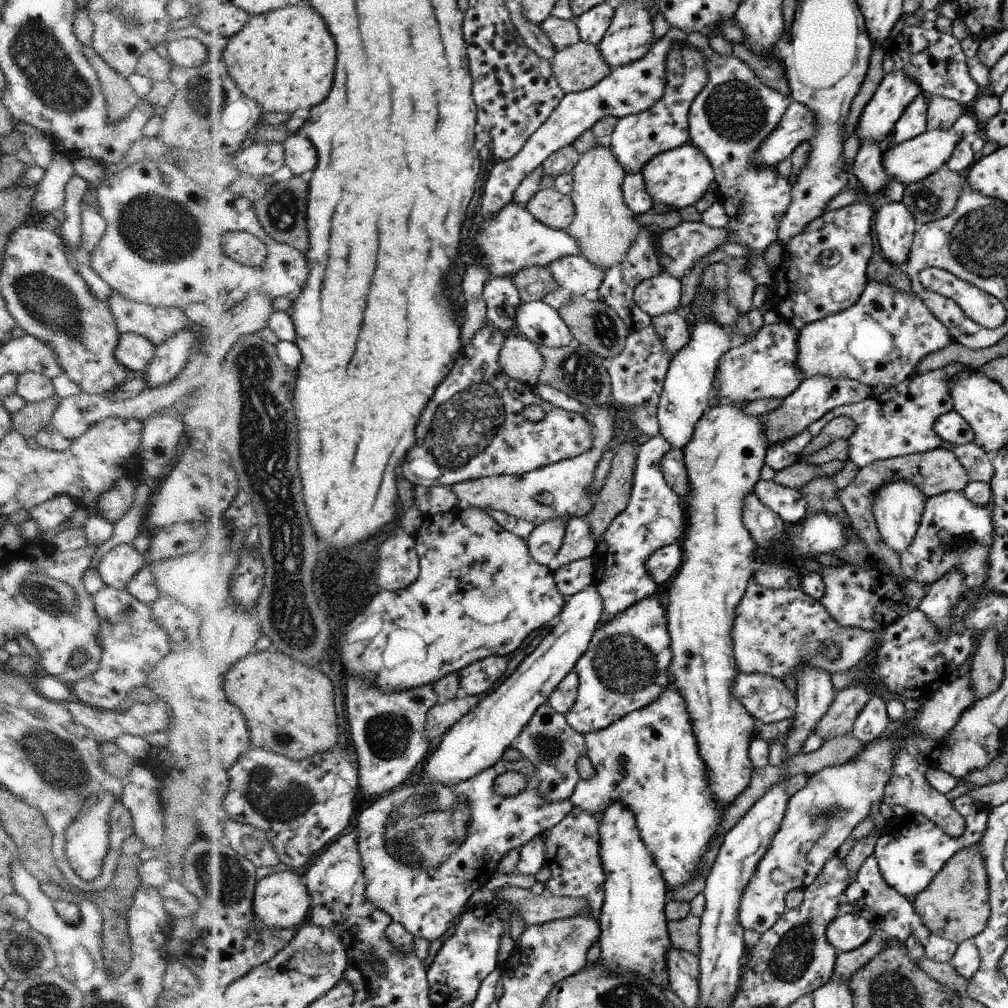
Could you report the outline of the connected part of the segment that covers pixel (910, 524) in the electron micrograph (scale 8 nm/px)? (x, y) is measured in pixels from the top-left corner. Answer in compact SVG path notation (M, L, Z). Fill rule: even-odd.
M897 481L889 483L875 495L873 516L882 541L898 555L908 551L917 536L918 528L924 516L928 498L911 482Z

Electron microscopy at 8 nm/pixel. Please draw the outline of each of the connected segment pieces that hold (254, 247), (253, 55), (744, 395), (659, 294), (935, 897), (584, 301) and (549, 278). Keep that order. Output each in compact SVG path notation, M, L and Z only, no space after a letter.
M247 231L226 234L225 252L237 262L251 267L263 267L269 261L269 249L259 237Z
M306 4L293 5L270 13L252 15L242 32L231 38L225 51L225 62L232 79L240 84L247 96L260 102L264 111L292 114L300 108L314 108L330 96L338 70L338 44L318 10Z
M782 320L779 324L763 325L754 337L748 338L743 343L736 343L731 350L722 358L719 364L719 370L716 374L717 382L715 389L717 390L717 399L721 402L734 401L748 404L751 401L759 399L786 399L793 395L801 386L803 381L803 373L799 367L799 336L800 330L794 325L790 325Z
M661 273L647 279L637 289L634 301L644 313L654 318L672 310L680 304L682 284L670 273Z
M978 844L958 851L932 884L911 901L925 928L951 942L960 944L985 931L992 906L989 902L989 874Z
M572 294L569 303L562 306L557 312L564 318L565 324L569 326L573 337L602 358L612 359L620 352L625 351L624 340L626 340L626 334L628 334L625 322L616 314L616 310L606 305L604 301L597 299L592 302L584 295Z
M534 266L517 271L512 276L513 286L517 289L521 303L543 301L559 285L547 267Z

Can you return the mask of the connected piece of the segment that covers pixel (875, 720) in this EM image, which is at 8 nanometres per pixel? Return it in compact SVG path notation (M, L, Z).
M872 695L855 719L852 735L866 744L878 740L882 737L885 729L889 727L891 721L888 716L885 696Z

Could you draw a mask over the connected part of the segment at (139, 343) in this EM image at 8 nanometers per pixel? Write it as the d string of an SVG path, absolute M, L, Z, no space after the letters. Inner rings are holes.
M132 332L122 333L115 349L115 358L131 375L142 375L154 357L155 348L156 346L144 336Z

